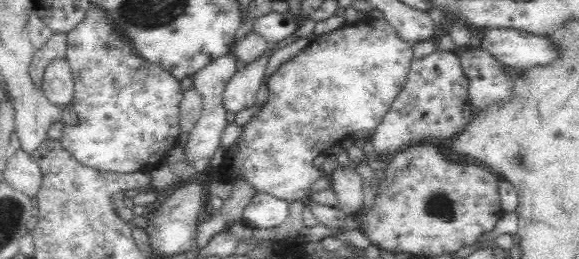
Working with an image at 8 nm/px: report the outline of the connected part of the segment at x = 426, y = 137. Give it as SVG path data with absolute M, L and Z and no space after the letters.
M437 49L423 59L414 59L402 92L375 129L372 138L375 157L389 161L391 156L413 145L446 144L464 131L475 114L469 103L467 82L457 51Z

